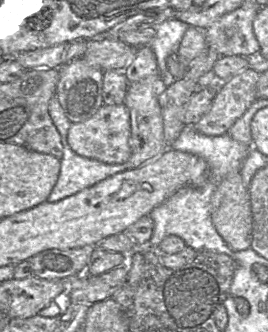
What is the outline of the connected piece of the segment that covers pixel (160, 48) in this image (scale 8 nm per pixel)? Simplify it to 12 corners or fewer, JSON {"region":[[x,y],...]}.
{"region":[[169,18],[154,26],[149,46],[166,86],[176,81],[166,60],[178,51],[189,24]]}

